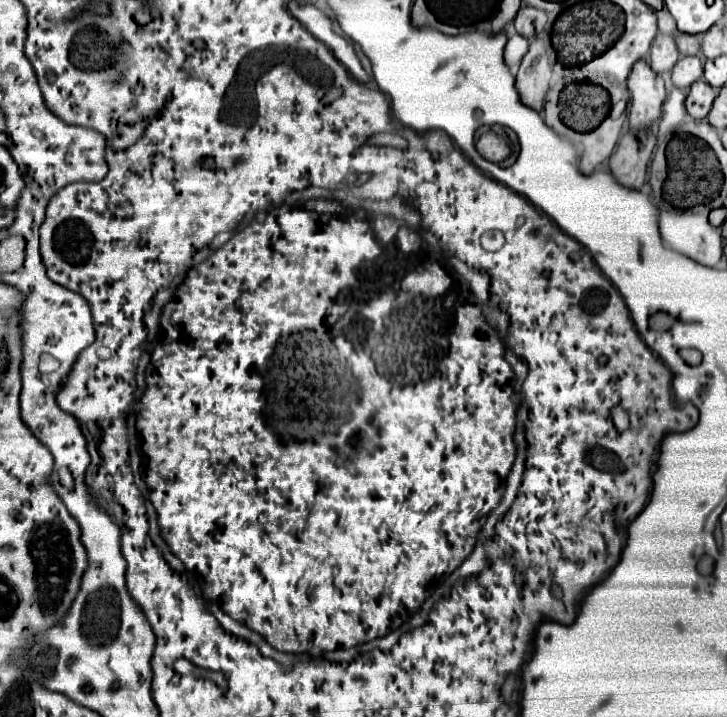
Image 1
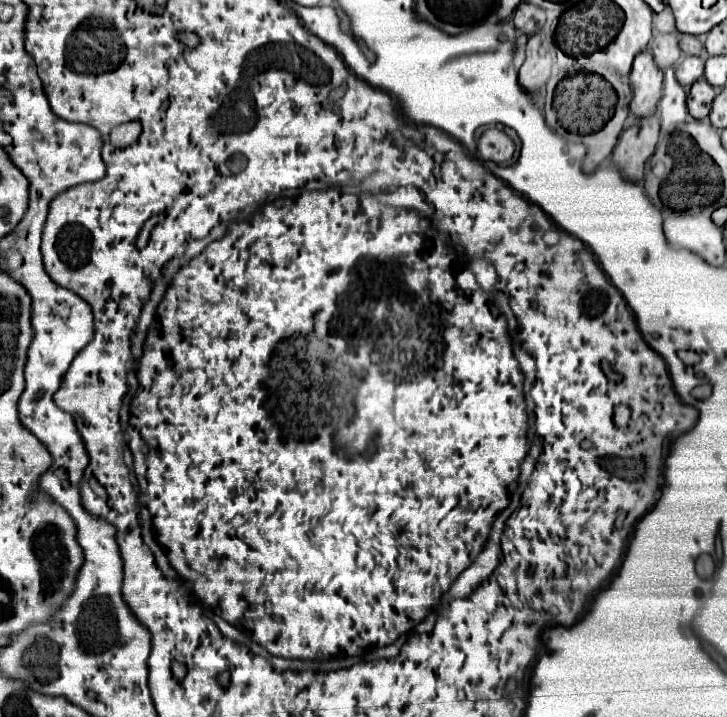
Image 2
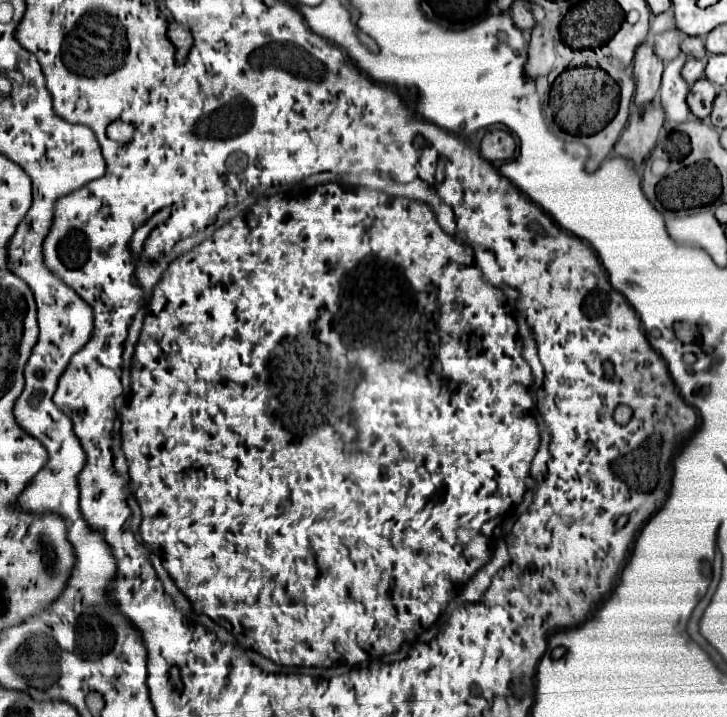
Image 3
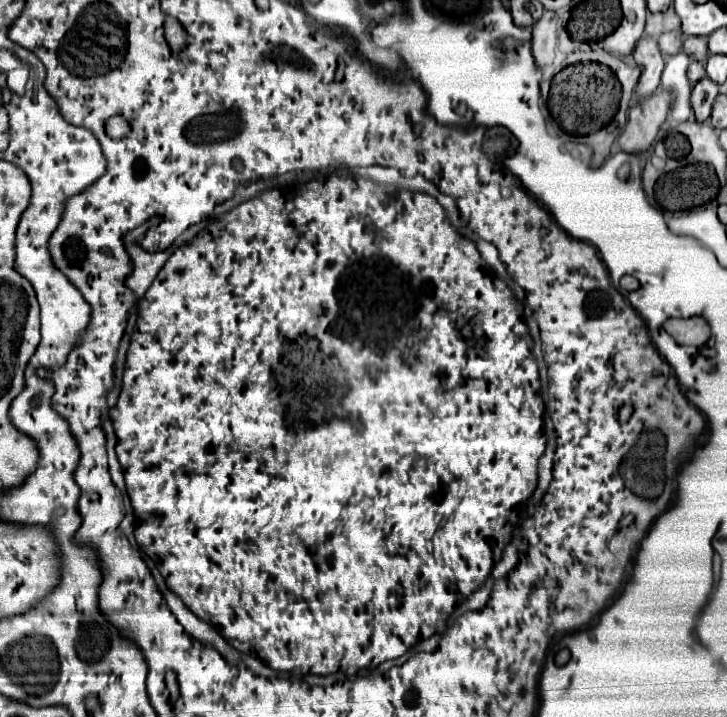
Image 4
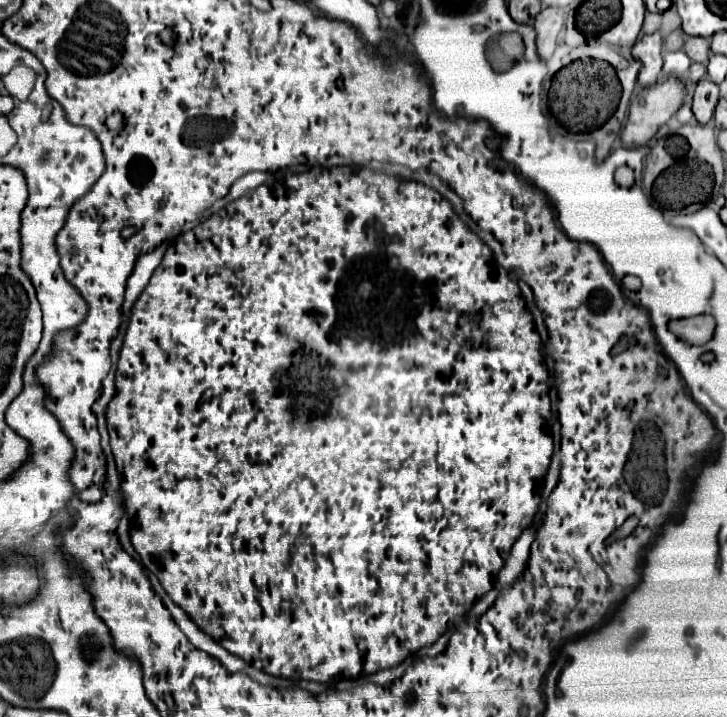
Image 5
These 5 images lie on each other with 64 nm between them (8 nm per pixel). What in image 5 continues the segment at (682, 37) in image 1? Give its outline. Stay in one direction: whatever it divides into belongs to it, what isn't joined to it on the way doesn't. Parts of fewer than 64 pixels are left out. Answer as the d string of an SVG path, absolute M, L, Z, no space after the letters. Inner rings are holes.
M690 36L684 44L684 52L688 54L688 58L692 62L702 62L708 64L710 58L710 38L702 38L702 36Z

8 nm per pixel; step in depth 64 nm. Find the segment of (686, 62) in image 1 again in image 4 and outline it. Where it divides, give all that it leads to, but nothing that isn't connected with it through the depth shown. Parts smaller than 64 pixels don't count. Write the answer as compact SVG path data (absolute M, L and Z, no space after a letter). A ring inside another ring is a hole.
M690 62L690 66L688 66L688 80L692 82L692 84L696 84L698 80L702 80L706 76L706 68L704 68L704 64L702 62Z

